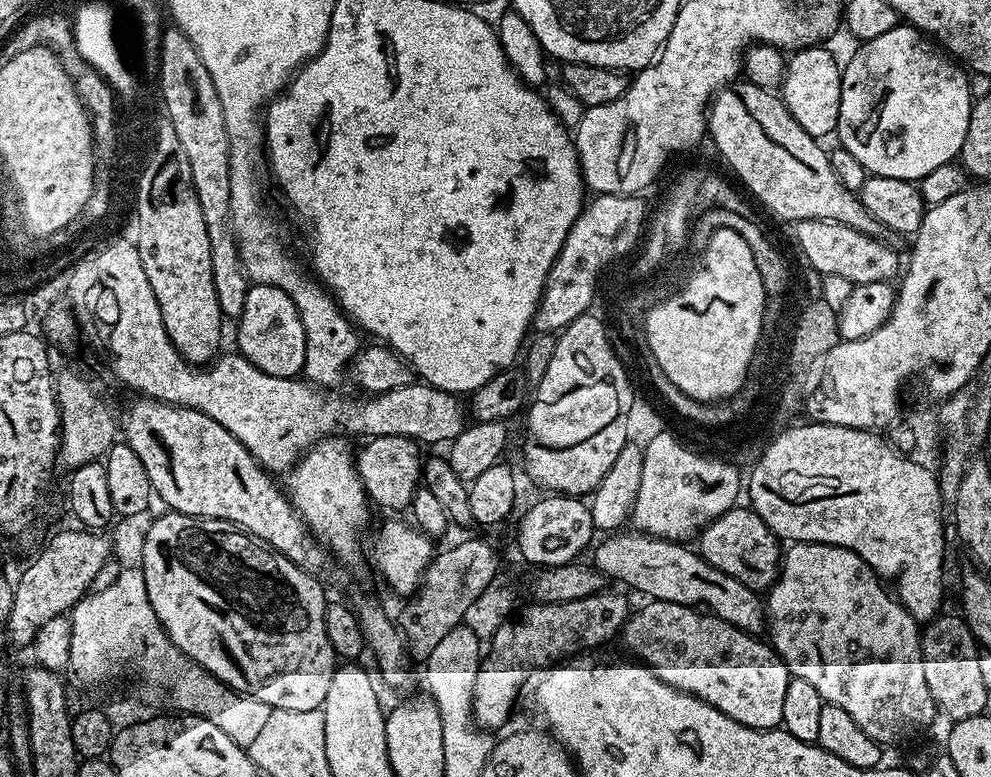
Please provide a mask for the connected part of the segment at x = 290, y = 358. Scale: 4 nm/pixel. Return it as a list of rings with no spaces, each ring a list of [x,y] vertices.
[[[252,284],[246,294],[246,306],[242,306],[242,314],[235,321],[236,344],[239,355],[246,357],[255,368],[270,374],[274,378],[286,378],[291,380],[299,377],[304,369],[306,358],[306,334],[302,326],[302,318],[298,314],[292,296],[286,294],[278,286],[269,284]]]

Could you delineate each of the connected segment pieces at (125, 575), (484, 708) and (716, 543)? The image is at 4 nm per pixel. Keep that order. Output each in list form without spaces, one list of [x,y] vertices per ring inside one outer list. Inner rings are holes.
[[[125,567],[108,589],[82,597],[71,609],[70,619],[69,669],[83,682],[84,689],[111,691],[113,700],[130,714],[170,712],[177,704],[181,713],[205,716],[214,722],[230,742],[245,750],[270,718],[272,708],[266,702],[236,692],[215,677],[201,676],[193,662],[177,650],[148,604],[146,582],[139,567]]]
[[[605,590],[603,592],[596,593],[595,596],[587,596],[586,598],[574,598],[574,602],[562,602],[561,604],[541,604],[539,602],[528,602],[528,605],[521,610],[517,616],[509,615],[505,618],[501,624],[498,626],[497,630],[490,639],[490,646],[492,646],[492,653],[488,657],[483,657],[482,663],[477,667],[475,676],[472,680],[472,711],[470,713],[471,719],[474,721],[475,727],[480,730],[488,730],[484,728],[500,728],[508,720],[508,715],[512,712],[512,707],[516,704],[516,695],[524,688],[524,683],[532,676],[532,671],[535,668],[540,668],[539,670],[547,669],[549,666],[559,665],[561,662],[567,661],[569,658],[575,657],[572,656],[575,654],[579,648],[592,648],[595,644],[600,644],[603,640],[608,639],[610,636],[614,635],[621,629],[624,621],[628,619],[630,615],[630,607],[620,596],[615,596],[611,590]]]
[[[734,506],[704,529],[698,540],[698,551],[706,562],[710,562],[710,566],[730,574],[730,578],[738,578],[738,582],[753,590],[767,590],[776,583],[780,574],[781,541],[751,507],[740,507]]]

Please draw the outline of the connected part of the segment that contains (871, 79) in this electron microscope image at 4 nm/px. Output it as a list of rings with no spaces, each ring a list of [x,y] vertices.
[[[900,22],[896,27],[887,30],[886,34],[881,34],[876,38],[870,38],[859,45],[860,49],[849,58],[848,64],[843,65],[840,81],[842,82],[842,102],[838,110],[838,122],[834,133],[839,147],[844,148],[864,167],[865,173],[874,176],[885,176],[886,178],[898,178],[899,180],[911,180],[919,182],[924,179],[930,170],[935,170],[937,166],[953,163],[959,157],[962,146],[966,140],[966,130],[970,126],[970,114],[974,99],[968,89],[968,76],[965,69],[959,63],[953,62],[947,55],[939,56],[930,45],[924,41],[925,33],[919,28],[913,28],[907,22]]]

